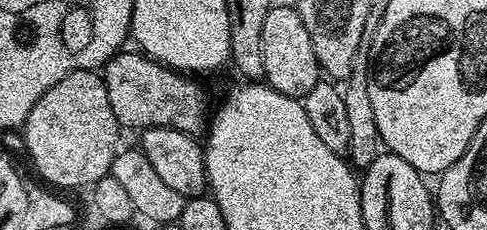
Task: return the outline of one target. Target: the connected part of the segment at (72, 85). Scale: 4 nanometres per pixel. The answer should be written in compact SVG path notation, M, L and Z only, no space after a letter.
M97 70L73 71L64 81L56 81L56 85L32 105L32 113L28 113L24 124L25 131L26 151L35 169L55 188L89 188L100 182L110 174L112 161L120 150L120 124L108 101L106 80Z

